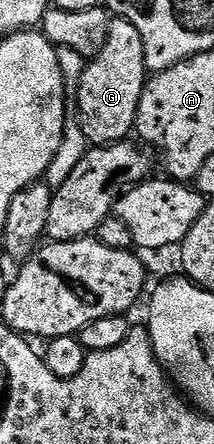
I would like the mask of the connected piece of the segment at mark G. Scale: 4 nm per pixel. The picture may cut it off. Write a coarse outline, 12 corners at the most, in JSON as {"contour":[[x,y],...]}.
{"contour":[[112,17],[77,95],[92,147],[134,131],[148,77],[141,32]]}

